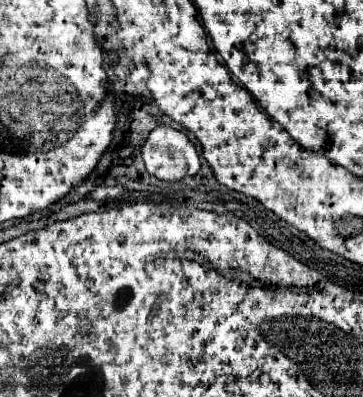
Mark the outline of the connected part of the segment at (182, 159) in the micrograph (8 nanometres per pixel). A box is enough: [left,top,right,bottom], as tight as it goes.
[141,125,199,181]

